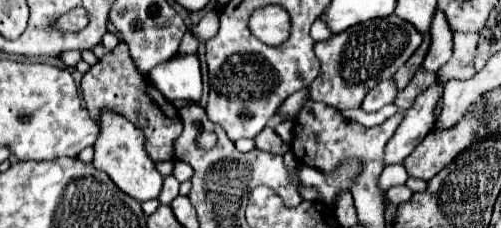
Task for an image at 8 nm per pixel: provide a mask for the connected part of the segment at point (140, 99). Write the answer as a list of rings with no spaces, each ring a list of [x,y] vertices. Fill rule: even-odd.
[[[119,42],[117,48],[107,52],[81,80],[81,94],[85,100],[85,106],[93,120],[99,118],[103,108],[109,108],[121,116],[125,116],[129,122],[133,122],[139,130],[145,134],[145,148],[153,162],[163,160],[175,160],[173,142],[181,136],[181,118],[177,114],[177,108],[149,82],[145,80],[135,68],[129,54],[129,48],[125,42]]]

